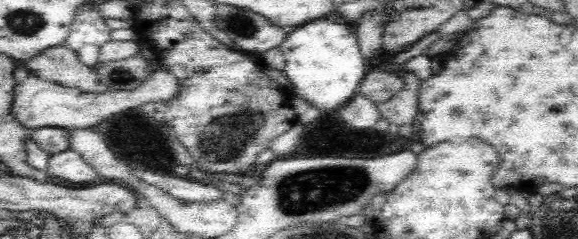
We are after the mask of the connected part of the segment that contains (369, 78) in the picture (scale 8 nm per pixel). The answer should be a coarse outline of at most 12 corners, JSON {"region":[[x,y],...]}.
{"region":[[400,72],[365,73],[358,94],[379,105],[405,81]]}

